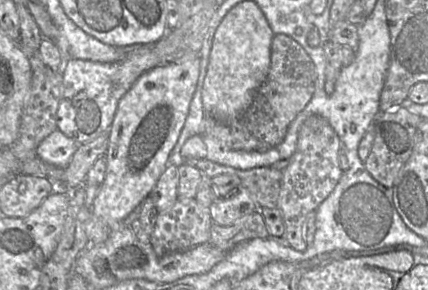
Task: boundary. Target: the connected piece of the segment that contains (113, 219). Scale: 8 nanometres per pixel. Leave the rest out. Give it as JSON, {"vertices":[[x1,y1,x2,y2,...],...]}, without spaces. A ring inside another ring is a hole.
{"vertices":[[194,57,182,62,165,63,143,73,118,102,113,122,109,129,108,146,105,152,106,174,93,200,92,212,113,229,139,206,151,193,159,177,171,161,171,152,188,115,190,102,200,73,200,59]]}

